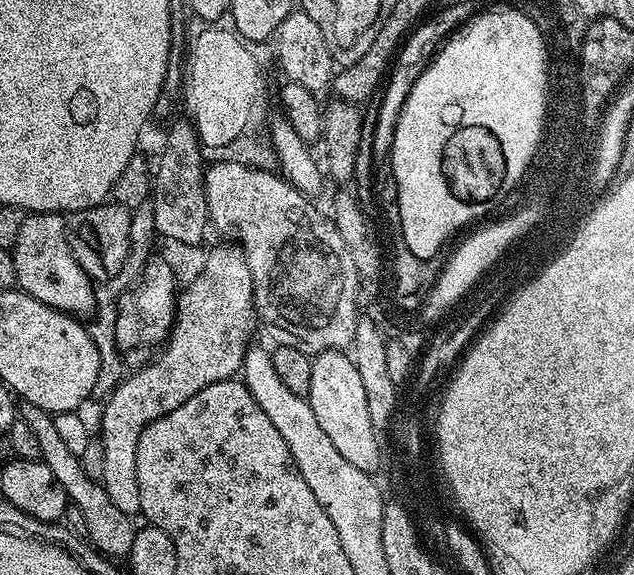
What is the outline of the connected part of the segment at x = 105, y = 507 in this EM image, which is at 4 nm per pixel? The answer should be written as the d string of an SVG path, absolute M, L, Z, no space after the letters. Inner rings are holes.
M25 404L22 409L22 419L30 423L34 435L38 435L38 443L41 447L40 460L46 467L50 467L50 471L54 471L54 479L58 479L62 491L66 491L69 502L80 512L80 517L84 520L84 529L88 532L86 537L92 548L109 559L127 558L138 530L133 523L135 521L133 516L122 511L112 502L101 482L91 481L88 478L84 468L80 466L77 453L70 451L70 447L66 447L61 426L53 414L47 413L42 407Z

